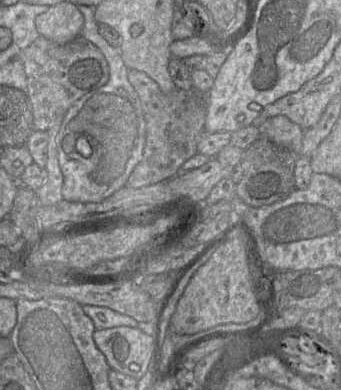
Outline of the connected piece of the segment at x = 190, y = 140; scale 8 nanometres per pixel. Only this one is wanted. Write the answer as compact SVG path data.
M134 69L128 71L128 80L141 102L146 122L146 143L143 157L125 186L141 188L177 176L182 164L198 153L197 146L204 133L206 119L206 94L201 94L194 88L163 93L147 74Z

